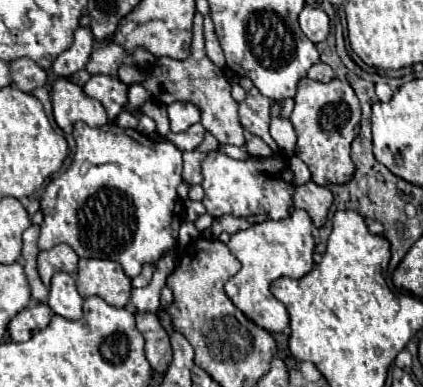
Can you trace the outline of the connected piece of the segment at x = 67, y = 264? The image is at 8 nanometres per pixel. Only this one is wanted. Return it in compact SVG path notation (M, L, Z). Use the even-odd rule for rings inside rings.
M58 244L50 250L38 252L38 272L46 286L50 286L50 278L54 272L74 274L76 264L78 264L78 256L68 244Z

